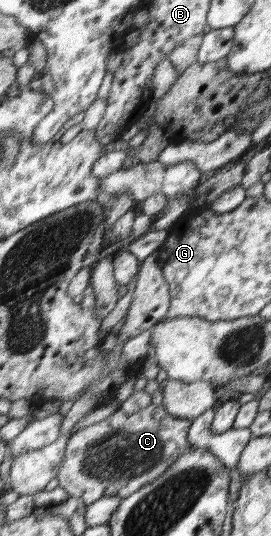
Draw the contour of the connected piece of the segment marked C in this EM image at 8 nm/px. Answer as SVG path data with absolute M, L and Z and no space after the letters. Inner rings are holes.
M151 403L136 414L128 414L120 409L103 421L78 431L71 438L65 464L58 474L60 486L72 496L83 498L88 505L106 496L120 496L126 499L162 475L178 457L189 453L192 448L187 440L190 423L192 420L188 418L172 418L165 411L163 404Z

